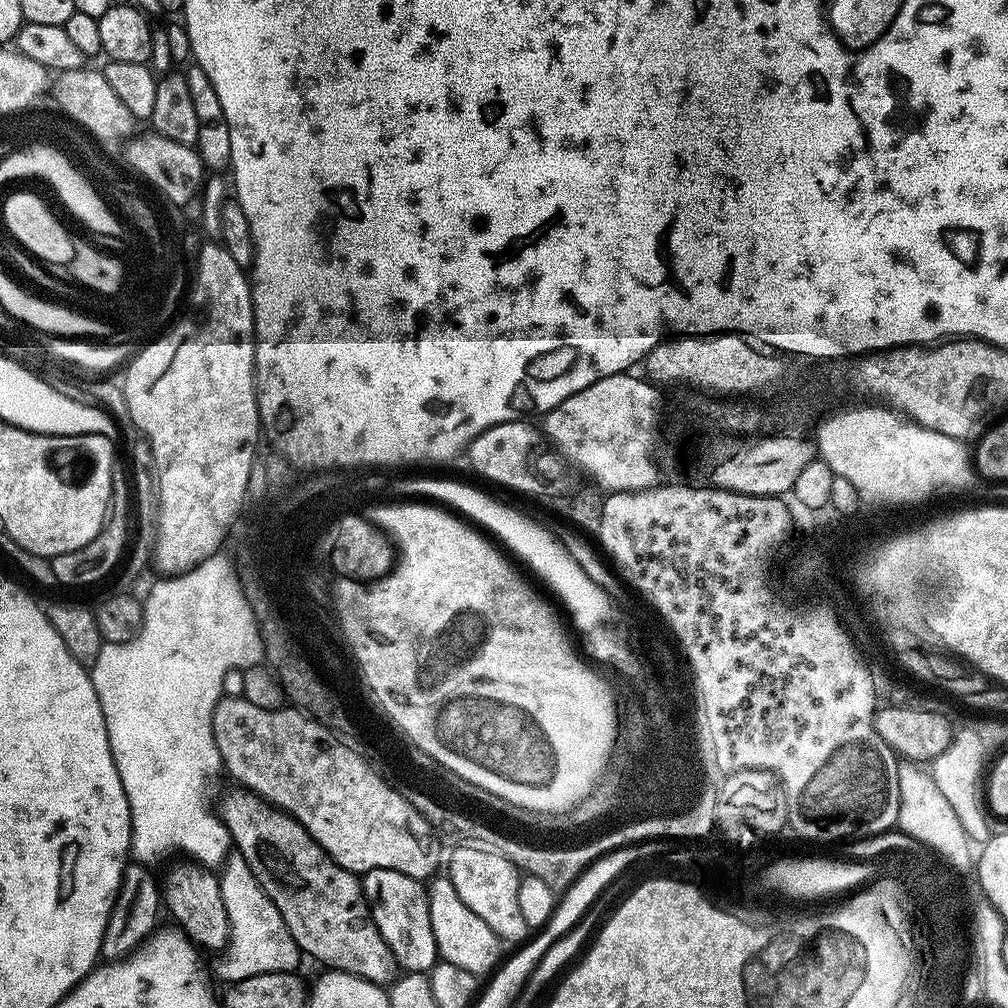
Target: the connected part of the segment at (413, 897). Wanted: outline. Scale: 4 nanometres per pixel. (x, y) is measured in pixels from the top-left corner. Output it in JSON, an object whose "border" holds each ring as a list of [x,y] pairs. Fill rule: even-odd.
{"border":[[[371,868],[369,872],[363,873],[362,884],[368,890],[376,888],[376,904],[374,900],[370,915],[384,935],[384,941],[392,948],[392,955],[396,957],[399,967],[408,972],[431,973],[438,963],[438,953],[425,885],[389,868]]]}

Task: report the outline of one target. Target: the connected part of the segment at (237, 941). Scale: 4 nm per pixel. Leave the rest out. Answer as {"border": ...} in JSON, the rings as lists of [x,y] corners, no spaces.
{"border":[[[229,851],[226,859],[222,864],[222,870],[224,873],[219,873],[218,879],[220,882],[220,897],[224,903],[224,909],[226,910],[226,918],[228,919],[228,931],[229,931],[229,943],[228,947],[225,949],[224,954],[226,954],[226,962],[222,963],[218,968],[219,976],[226,980],[227,983],[240,982],[248,977],[254,977],[262,973],[276,973],[276,972],[293,972],[299,969],[298,964],[300,960],[302,961],[302,953],[300,948],[296,943],[293,942],[292,935],[290,934],[286,922],[282,918],[282,914],[277,910],[276,903],[270,899],[270,897],[264,893],[260,888],[260,883],[254,878],[254,874],[250,870],[250,866],[246,862],[246,858],[242,858],[242,854],[238,851]]]}

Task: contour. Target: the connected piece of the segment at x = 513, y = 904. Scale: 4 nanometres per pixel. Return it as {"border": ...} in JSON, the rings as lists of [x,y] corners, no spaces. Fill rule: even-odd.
{"border":[[[483,846],[468,847],[472,848],[454,849],[446,869],[446,875],[451,880],[454,890],[458,890],[458,898],[462,898],[462,902],[466,902],[466,906],[470,906],[470,910],[474,910],[474,914],[478,914],[478,918],[482,918],[482,922],[486,922],[486,926],[490,926],[490,930],[494,930],[494,934],[498,934],[501,941],[520,940],[524,935],[528,936],[530,930],[526,926],[526,918],[522,918],[522,910],[518,907],[518,886],[522,879],[520,869],[511,864],[506,857],[499,856]]]}

